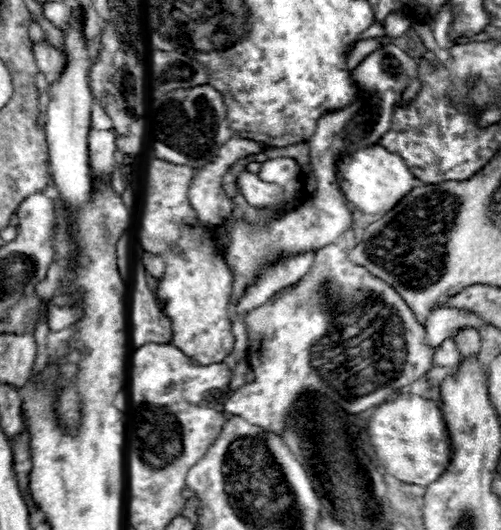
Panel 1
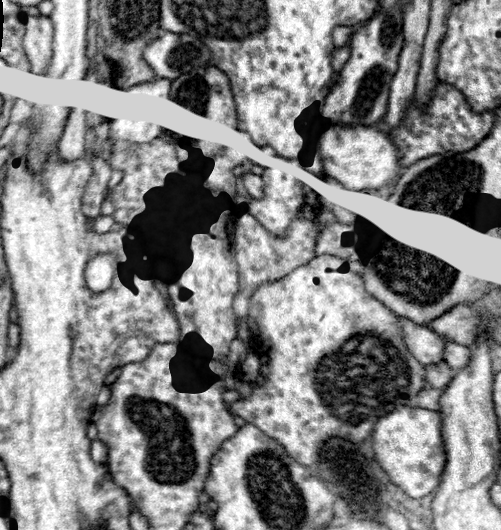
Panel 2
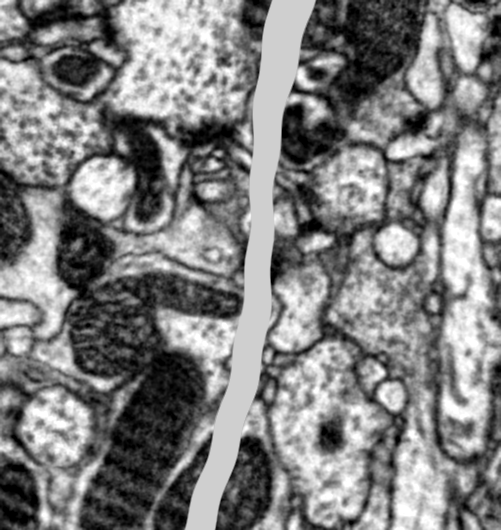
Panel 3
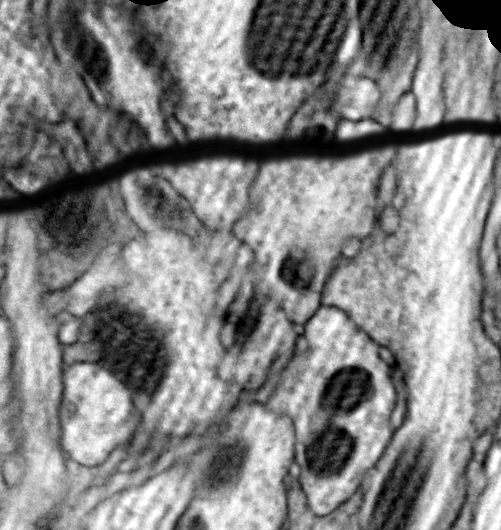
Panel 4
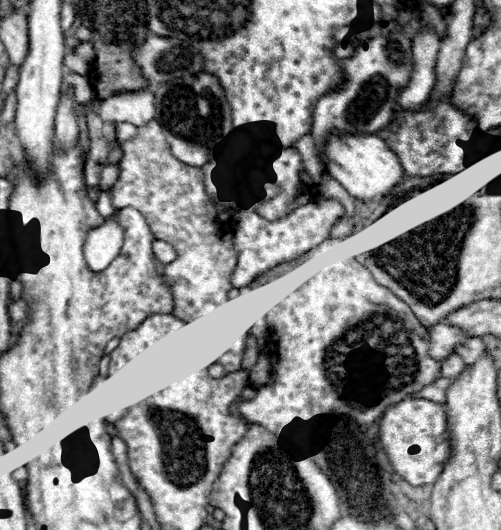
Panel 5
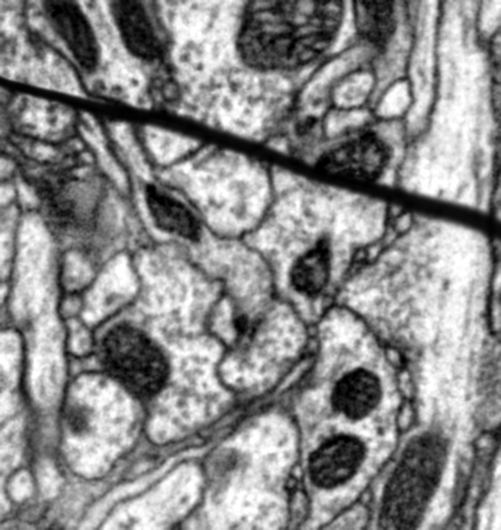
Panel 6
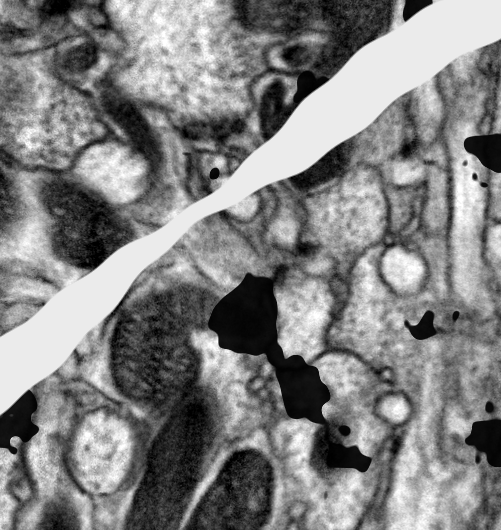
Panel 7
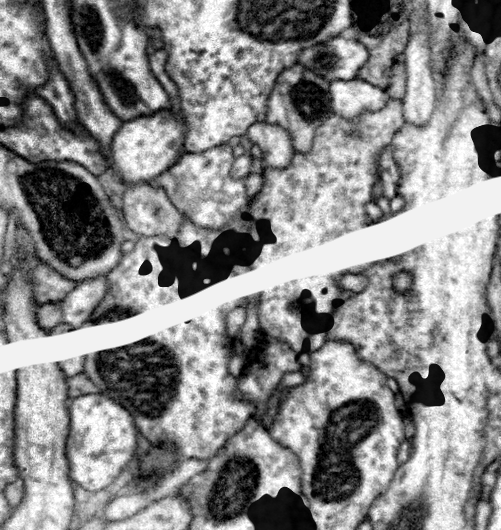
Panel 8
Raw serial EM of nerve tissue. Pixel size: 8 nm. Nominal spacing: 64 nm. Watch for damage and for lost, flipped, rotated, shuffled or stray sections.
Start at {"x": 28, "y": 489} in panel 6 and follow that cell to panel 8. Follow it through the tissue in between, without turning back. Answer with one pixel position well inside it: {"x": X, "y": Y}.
{"x": 14, "y": 493}

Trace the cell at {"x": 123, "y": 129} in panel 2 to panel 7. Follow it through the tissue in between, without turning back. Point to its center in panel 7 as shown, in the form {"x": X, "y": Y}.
{"x": 400, "y": 171}

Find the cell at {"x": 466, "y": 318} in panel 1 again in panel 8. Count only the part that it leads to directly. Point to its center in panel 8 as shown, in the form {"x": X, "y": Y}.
{"x": 76, "y": 307}

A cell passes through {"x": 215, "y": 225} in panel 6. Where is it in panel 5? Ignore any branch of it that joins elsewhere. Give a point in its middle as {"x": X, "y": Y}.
{"x": 285, "y": 167}

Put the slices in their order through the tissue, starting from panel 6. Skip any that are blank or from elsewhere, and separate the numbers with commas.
6, 4, 8, 2, 5, 1, 7, 3

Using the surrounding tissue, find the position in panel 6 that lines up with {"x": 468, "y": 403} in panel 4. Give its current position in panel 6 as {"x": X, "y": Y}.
{"x": 474, "y": 404}

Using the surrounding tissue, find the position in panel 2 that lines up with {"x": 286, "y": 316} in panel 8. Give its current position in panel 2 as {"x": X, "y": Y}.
{"x": 214, "y": 320}

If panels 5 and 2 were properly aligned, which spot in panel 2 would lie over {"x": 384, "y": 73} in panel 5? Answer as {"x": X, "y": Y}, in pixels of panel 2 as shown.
{"x": 380, "y": 63}

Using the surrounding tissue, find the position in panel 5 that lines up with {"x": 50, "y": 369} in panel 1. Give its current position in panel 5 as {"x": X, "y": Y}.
{"x": 23, "y": 357}

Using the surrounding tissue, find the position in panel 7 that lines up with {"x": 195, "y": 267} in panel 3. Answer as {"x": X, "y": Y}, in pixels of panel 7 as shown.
{"x": 223, "y": 284}

